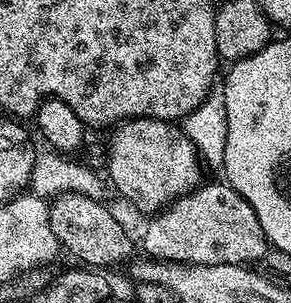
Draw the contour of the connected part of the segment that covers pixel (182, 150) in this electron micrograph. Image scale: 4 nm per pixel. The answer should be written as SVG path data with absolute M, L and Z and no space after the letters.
M127 119L123 123L116 124L116 126L112 128L111 134L113 134L113 136L110 137L109 143L107 142L107 172L109 171L109 179L110 179L110 180L108 179L108 182L111 184L111 187L112 187L111 182L113 182L114 189L117 190L118 193L121 194L122 197L125 198L126 201L129 202L131 206L138 207L138 209L141 211L149 211L148 213L156 213L165 210L165 208L168 207L169 204L175 202L177 199L182 199L182 197L184 197L187 193L191 193L193 190L196 189L196 187L201 186L203 182L203 176L201 176L201 167L203 168L203 160L201 156L197 154L197 146L193 144L192 141L189 140L189 138L187 138L187 136L185 136L184 130L182 130L182 128L178 126L176 122L167 119Z

